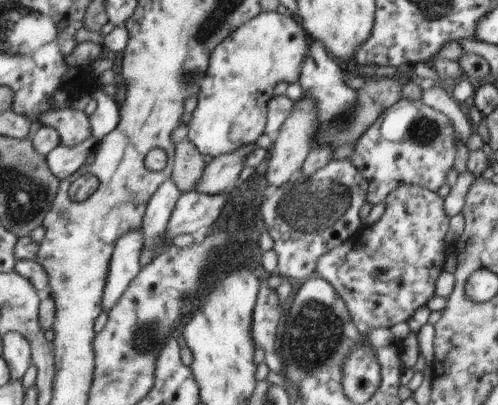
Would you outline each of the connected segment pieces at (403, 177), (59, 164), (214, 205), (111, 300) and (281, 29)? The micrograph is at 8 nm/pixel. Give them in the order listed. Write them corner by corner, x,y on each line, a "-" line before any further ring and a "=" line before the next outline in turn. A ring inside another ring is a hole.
402,98
387,108
364,132
349,159
368,181
366,202
372,206
385,202
387,196
401,184
416,185
436,193
443,184
452,180
452,172
456,172
456,164
460,164
460,128
456,128
456,120
452,120
452,116
425,105
421,99
413,101
=
94,137
87,138
76,146
59,144
47,154
49,169
61,181
70,178
88,160
99,140
=
194,189
187,193
181,193
167,224
167,246
165,247
165,250
172,246
171,240
176,235
184,233
194,234
194,232
198,232
198,230
210,229
211,226
215,224
216,220
218,220
218,216
220,216
220,213
226,204
226,198
227,195
211,195
205,192
195,191
=
141,228
125,233
115,244
111,256
110,273
107,275
106,290
103,292
103,312
109,313
119,303
128,285
141,271
139,256
143,247
=
262,10
254,19
244,23
215,48
207,74
199,80
198,105
188,124
188,140
200,151
200,154
212,158
234,152
250,142
256,142
266,126
266,104
272,98
274,86
278,82
286,82
288,85
298,82
304,61
312,49
306,40
303,25
292,15
286,16
276,11

